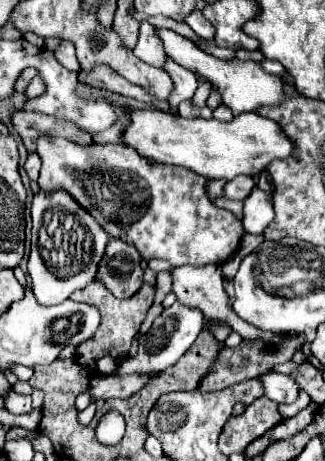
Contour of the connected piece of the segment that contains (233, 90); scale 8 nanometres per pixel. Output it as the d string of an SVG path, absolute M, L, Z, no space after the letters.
M157 27L155 29L157 37L161 39L163 47L165 47L165 53L175 61L179 63L181 67L189 69L191 73L207 79L209 83L213 83L215 91L221 95L223 99L223 105L227 105L233 115L241 115L245 111L257 111L259 107L277 107L285 101L285 91L283 91L283 79L277 77L277 75L271 75L267 73L259 63L255 61L239 61L239 59L217 59L209 53L205 53L203 49L199 49L191 39L171 31L171 29L161 29Z

